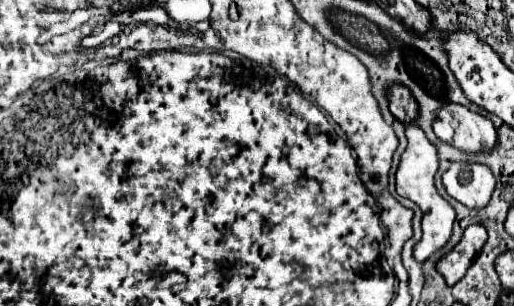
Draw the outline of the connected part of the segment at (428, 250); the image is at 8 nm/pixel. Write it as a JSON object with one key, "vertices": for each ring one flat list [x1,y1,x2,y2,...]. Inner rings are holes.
{"vertices":[[414,123,406,125,406,137,408,137,408,147,400,159,400,167,396,173,396,193,400,197,406,197,414,201,424,217,422,217,422,239,414,247,414,257,418,263,424,263,432,253,436,253,452,235,452,225,454,225,454,209,450,203,436,191,434,187,434,175,438,171,438,153,436,147,428,141,424,131,420,127,414,127]]}

